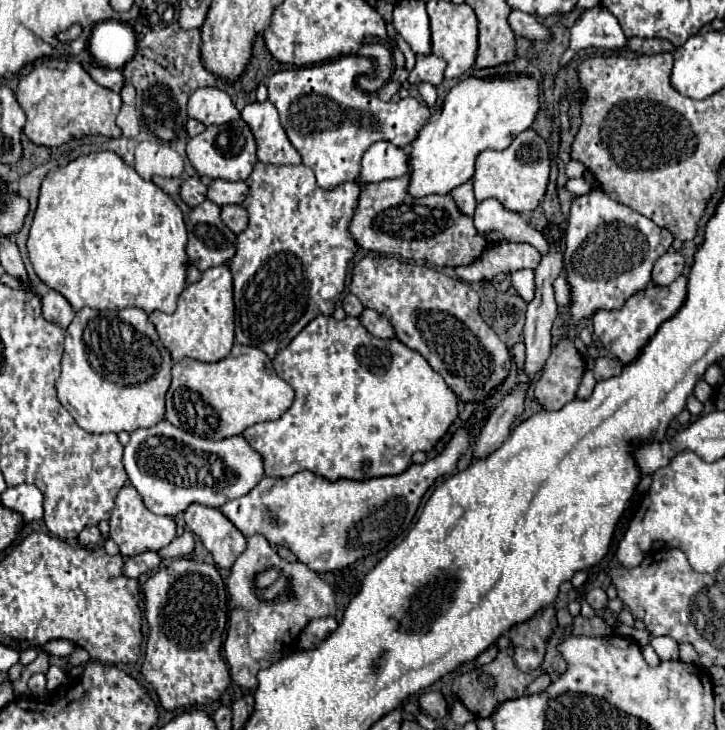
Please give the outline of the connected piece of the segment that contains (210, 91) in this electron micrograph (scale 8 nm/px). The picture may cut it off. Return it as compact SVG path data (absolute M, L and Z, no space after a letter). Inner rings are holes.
M200 88L196 90L186 106L188 118L194 118L202 122L204 126L222 126L236 118L240 118L240 112L232 104L230 96L220 88Z

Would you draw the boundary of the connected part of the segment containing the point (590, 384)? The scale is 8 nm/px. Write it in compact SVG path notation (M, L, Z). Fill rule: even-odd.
M586 370L584 378L582 378L582 384L580 384L580 388L578 388L578 398L580 398L580 400L590 398L590 394L592 394L592 390L594 390L594 384L596 384L596 380L594 380L592 372Z

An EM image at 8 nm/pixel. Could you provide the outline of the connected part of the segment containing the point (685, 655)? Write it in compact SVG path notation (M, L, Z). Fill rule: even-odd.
M680 644L680 660L686 664L698 664L698 652L688 644Z

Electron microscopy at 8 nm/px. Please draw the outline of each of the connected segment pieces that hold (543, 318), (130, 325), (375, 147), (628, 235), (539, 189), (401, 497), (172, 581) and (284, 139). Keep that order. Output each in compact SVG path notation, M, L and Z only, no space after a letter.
M550 244L550 246L552 246L552 252L542 256L540 266L534 270L536 272L536 294L534 294L532 302L528 304L528 310L526 310L524 344L526 344L526 372L528 372L530 378L540 372L542 364L546 362L546 358L550 354L550 346L552 346L550 330L552 330L554 318L558 314L558 306L556 306L556 300L554 300L554 280L562 272L562 254L560 254L560 248L556 248L554 244Z
M82 308L66 328L62 374L56 380L56 392L60 404L86 432L134 432L138 428L150 428L164 418L170 368L172 358L144 310L98 312Z
M376 142L366 150L362 158L362 170L358 182L360 184L382 182L390 178L400 178L406 172L408 172L406 150L400 150L390 142Z
M602 190L578 196L572 202L566 228L564 270L572 286L570 324L592 316L598 308L620 308L632 294L644 290L650 282L652 266L672 246L672 232L656 226L652 220L608 198Z
M524 130L514 138L514 142L506 150L480 152L480 156L476 158L476 172L472 178L476 202L496 198L506 210L518 214L526 210L534 210L544 198L548 174L550 174L550 160L548 160L546 142L536 132Z
M458 430L452 436L452 440L446 444L446 448L442 450L440 456L426 460L424 464L412 464L406 472L402 472L398 476L372 478L368 482L324 482L324 478L316 478L308 470L298 472L290 478L262 478L256 484L256 488L252 488L246 496L220 506L220 512L246 538L250 538L254 534L262 534L270 544L274 542L276 546L288 546L292 550L292 554L314 572L346 568L352 562L356 562L358 558L368 556L370 552L382 550L390 540L396 540L400 534L404 534L408 530L426 490L436 482L436 478L456 470L456 462L460 458L460 454L468 448L468 444L470 444L468 432Z
M178 558L170 562L168 568L158 568L144 582L144 616L148 620L150 634L148 634L146 656L140 674L152 686L164 710L170 712L184 706L212 704L228 688L230 672L220 654L222 634L226 630L226 612L228 612L226 590L224 590L222 576L218 574L214 564Z
M266 100L264 104L248 104L242 110L242 120L250 126L256 146L258 160L266 164L302 164L300 154L288 142L288 136L280 124L276 108Z

